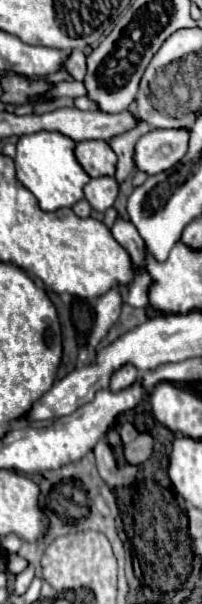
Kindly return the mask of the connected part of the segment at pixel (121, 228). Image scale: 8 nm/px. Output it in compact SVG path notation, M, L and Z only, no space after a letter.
M117 219L111 227L111 233L113 237L129 251L131 259L135 265L141 265L143 263L143 239L141 235L137 233L137 227L131 223L131 221L125 221L125 219Z

